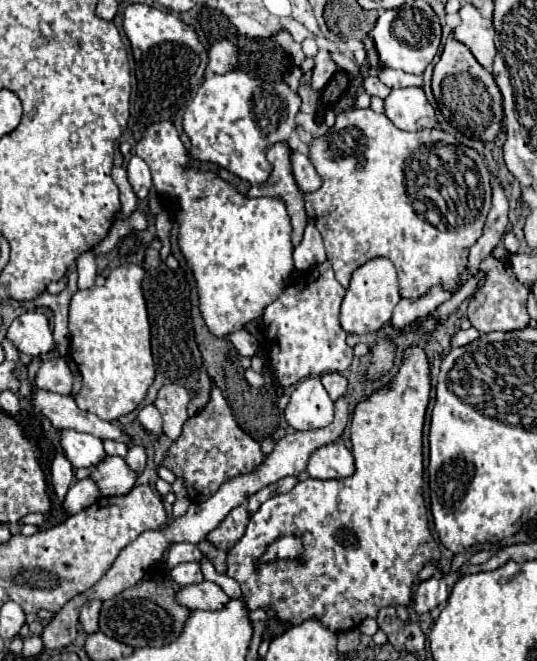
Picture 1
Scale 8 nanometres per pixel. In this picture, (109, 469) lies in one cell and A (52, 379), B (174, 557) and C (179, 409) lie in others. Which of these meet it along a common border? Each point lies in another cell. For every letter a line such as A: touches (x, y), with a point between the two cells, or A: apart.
A: apart
B: apart
C: apart

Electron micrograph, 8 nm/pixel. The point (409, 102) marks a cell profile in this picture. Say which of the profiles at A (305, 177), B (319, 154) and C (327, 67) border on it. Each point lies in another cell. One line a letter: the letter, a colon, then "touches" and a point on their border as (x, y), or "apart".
A: apart
B: touches (404, 129)
C: apart

